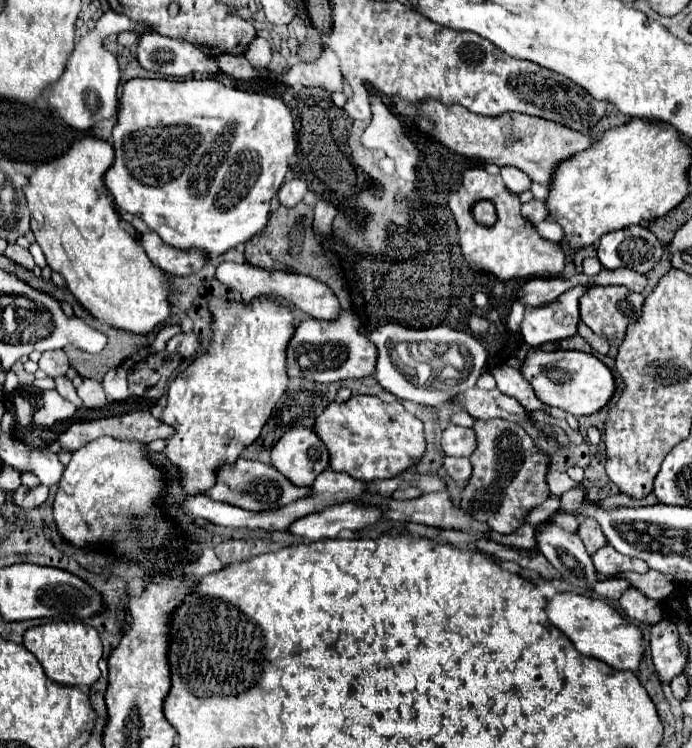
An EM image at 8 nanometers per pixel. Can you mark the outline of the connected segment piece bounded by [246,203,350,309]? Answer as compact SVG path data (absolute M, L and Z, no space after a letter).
M298 203L292 209L278 207L278 211L274 211L270 215L268 225L262 231L262 235L256 235L254 239L250 239L250 243L246 243L246 261L250 265L262 267L262 269L278 269L278 271L310 275L310 277L330 285L330 289L338 297L340 305L344 309L350 309L350 293L342 289L344 279L342 279L340 271L336 271L324 257L322 243L312 231L312 217L314 217L312 207L308 207L306 203Z

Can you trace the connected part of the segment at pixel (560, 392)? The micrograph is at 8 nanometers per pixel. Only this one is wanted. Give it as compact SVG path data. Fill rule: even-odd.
M534 349L528 353L522 365L524 377L532 383L534 393L540 401L552 407L560 407L574 417L584 417L600 411L608 405L616 391L616 379L610 367L606 367L596 355L582 351L542 351Z

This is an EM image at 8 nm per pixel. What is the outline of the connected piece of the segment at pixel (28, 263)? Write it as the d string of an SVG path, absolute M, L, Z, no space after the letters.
M10 243L10 245L8 245L6 257L8 257L10 261L26 267L26 269L32 269L32 267L34 267L34 259L32 259L30 251L28 251L28 249L22 249L22 247L16 245L16 243Z

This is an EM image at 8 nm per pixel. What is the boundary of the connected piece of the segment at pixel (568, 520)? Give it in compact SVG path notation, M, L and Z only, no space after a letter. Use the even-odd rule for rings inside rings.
M554 513L554 515L550 515L546 521L548 521L548 523L558 525L558 527L562 527L562 529L564 529L564 531L568 531L568 533L576 533L576 529L578 529L578 519L576 519L576 517L572 517L572 515Z

